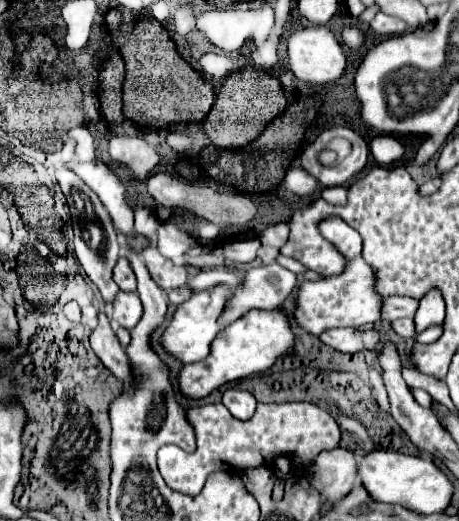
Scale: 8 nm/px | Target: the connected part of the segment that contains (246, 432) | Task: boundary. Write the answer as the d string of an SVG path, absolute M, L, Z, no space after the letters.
M223 403L187 409L185 417L195 429L197 451L185 453L179 447L161 447L157 463L165 483L187 495L197 495L211 471L239 473L245 467L273 463L277 457L289 457L295 463L297 473L301 473L303 465L309 465L323 449L335 449L341 439L335 419L313 403L259 403L255 415L247 421L231 417Z

